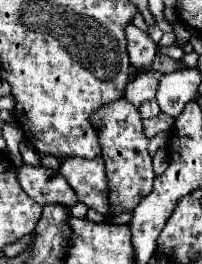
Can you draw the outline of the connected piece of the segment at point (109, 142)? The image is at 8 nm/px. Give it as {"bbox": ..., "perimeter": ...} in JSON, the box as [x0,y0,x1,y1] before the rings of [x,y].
{"bbox":[90,99,154,219],"perimeter":[[[116,99],[110,105],[100,107],[92,117],[90,123],[94,125],[98,133],[98,143],[102,149],[102,159],[106,163],[106,177],[110,185],[110,215],[108,219],[132,211],[134,205],[142,201],[152,191],[154,183],[154,169],[152,169],[152,157],[148,153],[148,137],[144,135],[142,115],[128,99]]]}

